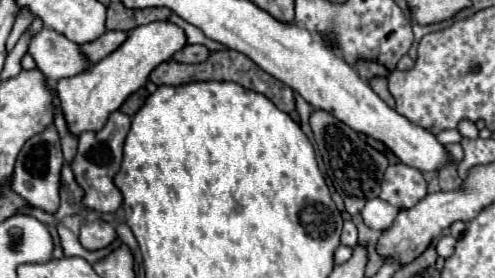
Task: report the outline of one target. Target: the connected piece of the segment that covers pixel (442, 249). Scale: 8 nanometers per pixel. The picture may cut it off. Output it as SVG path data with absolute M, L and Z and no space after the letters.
M443 235L439 241L437 241L437 255L439 257L443 257L443 259L447 259L447 257L451 257L453 255L453 251L455 251L455 239L451 237L451 235Z

